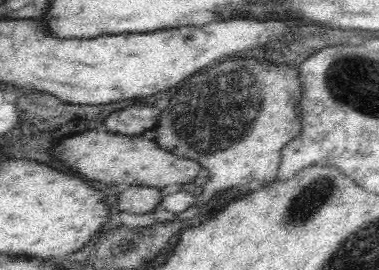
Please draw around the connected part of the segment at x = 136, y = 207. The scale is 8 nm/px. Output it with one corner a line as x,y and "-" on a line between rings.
131,186
125,191
120,191
117,209
121,212
133,214
153,212
156,208
159,208
161,198
163,198
161,189

